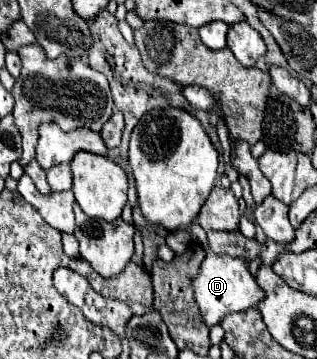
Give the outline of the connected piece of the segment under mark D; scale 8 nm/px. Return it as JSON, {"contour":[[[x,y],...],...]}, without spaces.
{"contour":[[[193,222],[193,226],[191,226],[191,236],[203,248],[207,248],[207,258],[203,260],[201,270],[199,270],[197,278],[193,280],[195,300],[197,300],[197,306],[199,306],[201,316],[203,316],[207,326],[215,326],[215,324],[219,324],[223,320],[223,316],[233,314],[233,312],[249,310],[251,306],[257,306],[259,300],[263,300],[265,292],[259,288],[255,276],[249,272],[249,262],[247,260],[239,260],[239,258],[233,258],[233,256],[213,254],[209,250],[209,246],[207,246],[205,230],[197,222]]]}

